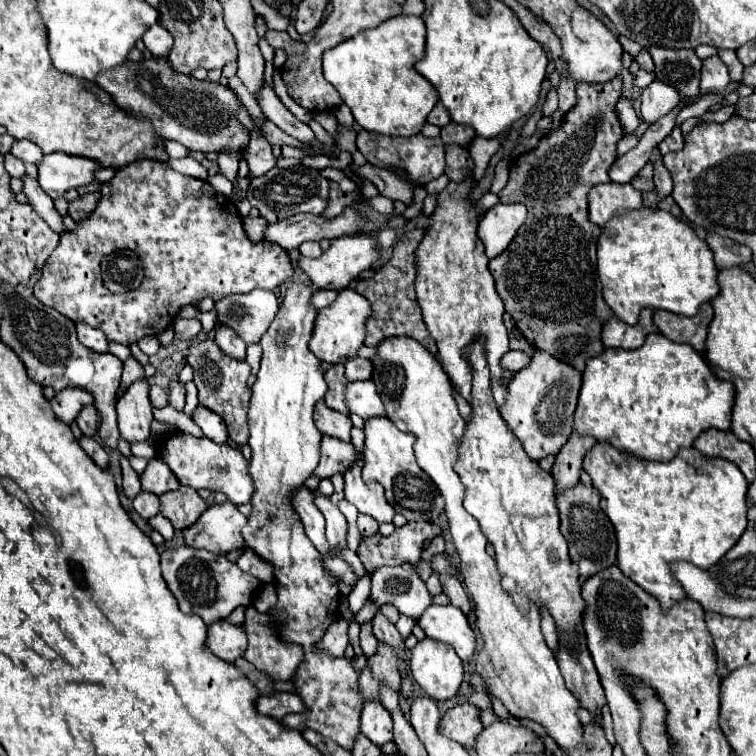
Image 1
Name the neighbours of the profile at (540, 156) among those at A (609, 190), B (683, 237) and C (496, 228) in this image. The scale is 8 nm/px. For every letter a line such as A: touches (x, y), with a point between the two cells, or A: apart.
A: touches (588, 204)
B: touches (599, 277)
C: touches (517, 229)

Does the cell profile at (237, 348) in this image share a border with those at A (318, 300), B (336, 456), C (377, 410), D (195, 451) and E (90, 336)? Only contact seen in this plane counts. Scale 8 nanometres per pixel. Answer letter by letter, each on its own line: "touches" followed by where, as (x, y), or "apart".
A: apart
B: apart
C: apart
D: apart
E: apart

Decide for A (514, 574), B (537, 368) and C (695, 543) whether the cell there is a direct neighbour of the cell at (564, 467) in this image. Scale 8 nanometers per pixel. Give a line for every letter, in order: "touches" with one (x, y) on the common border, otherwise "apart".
A: touches (554, 483)
B: touches (565, 443)
C: touches (585, 455)

